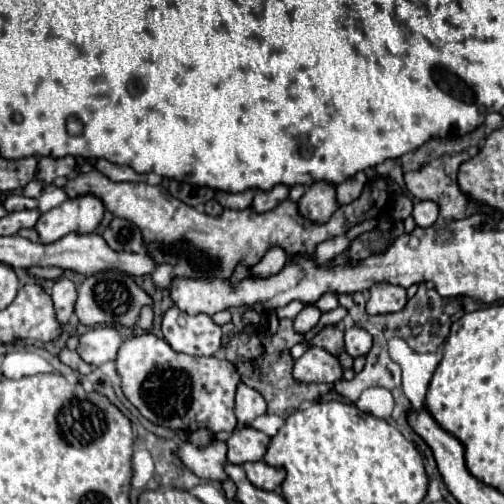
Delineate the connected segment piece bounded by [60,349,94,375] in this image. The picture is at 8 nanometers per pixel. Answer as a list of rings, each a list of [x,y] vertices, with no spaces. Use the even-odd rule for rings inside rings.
[[[62,349],[62,353],[60,353],[60,361],[62,361],[64,365],[72,367],[72,369],[74,369],[74,371],[78,371],[78,373],[84,373],[84,375],[94,371],[94,367],[92,367],[92,365],[84,363],[84,361],[78,357],[78,353],[76,353],[76,351],[70,351],[70,349]]]

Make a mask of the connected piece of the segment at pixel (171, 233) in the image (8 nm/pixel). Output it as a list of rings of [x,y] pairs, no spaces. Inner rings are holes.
[[[100,171],[82,173],[76,179],[72,179],[64,191],[70,195],[70,199],[78,195],[94,195],[98,197],[104,207],[120,219],[128,219],[142,231],[144,249],[154,259],[156,265],[172,265],[172,277],[174,279],[230,279],[234,269],[238,265],[252,267],[256,265],[264,253],[272,247],[280,247],[286,251],[286,255],[298,257],[298,255],[312,255],[312,249],[332,237],[344,235],[348,229],[368,221],[376,219],[378,213],[384,209],[386,193],[390,193],[390,179],[388,177],[372,177],[366,185],[362,195],[346,205],[340,207],[326,223],[312,225],[306,223],[296,213],[296,203],[282,201],[274,211],[268,213],[256,213],[250,207],[244,211],[232,211],[226,209],[220,217],[210,217],[206,213],[196,211],[194,207],[178,201],[168,193],[168,189],[160,185],[144,185],[144,183],[114,183],[106,179]]]

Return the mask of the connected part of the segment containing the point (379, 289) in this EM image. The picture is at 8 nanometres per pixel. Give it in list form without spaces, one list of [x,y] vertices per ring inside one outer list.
[[[376,283],[370,287],[370,299],[366,303],[366,311],[370,315],[384,315],[404,309],[408,297],[406,289],[392,283]]]

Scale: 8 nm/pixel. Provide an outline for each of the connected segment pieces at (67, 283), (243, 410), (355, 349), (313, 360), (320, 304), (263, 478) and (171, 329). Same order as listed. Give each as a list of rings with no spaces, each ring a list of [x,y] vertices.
[[[60,277],[52,291],[52,301],[54,301],[54,307],[56,307],[56,315],[58,315],[58,321],[60,323],[68,323],[70,315],[74,313],[74,305],[76,305],[76,299],[78,299],[78,287],[74,281],[70,281],[68,277]]]
[[[240,383],[236,389],[236,419],[240,425],[250,425],[258,415],[266,413],[266,401],[258,391]]]
[[[358,325],[346,329],[346,333],[344,333],[344,349],[346,349],[346,353],[350,357],[366,355],[370,351],[370,347],[372,347],[372,335],[366,329],[362,329]]]
[[[310,347],[300,361],[294,363],[294,379],[298,383],[336,383],[344,375],[340,361],[326,349]]]
[[[324,293],[316,303],[312,303],[314,307],[318,307],[322,313],[324,311],[332,311],[338,307],[338,295],[336,293]]]
[[[264,461],[244,463],[242,467],[244,467],[244,471],[246,471],[248,481],[250,481],[254,487],[264,489],[264,491],[276,491],[276,489],[280,487],[280,483],[284,481],[284,477],[286,477],[286,471],[284,471],[284,469],[270,467],[270,465],[266,465]]]
[[[178,307],[164,313],[162,333],[174,351],[186,355],[214,355],[222,345],[220,327],[208,315],[186,315]]]

